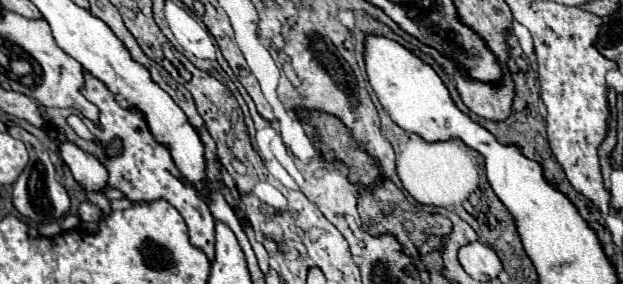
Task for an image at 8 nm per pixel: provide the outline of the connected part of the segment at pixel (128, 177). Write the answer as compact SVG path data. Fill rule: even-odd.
M84 70L84 88L82 88L82 96L86 96L86 100L90 100L98 110L98 122L88 120L86 116L82 116L76 108L46 108L42 104L38 104L42 118L50 124L56 124L64 130L66 138L76 144L80 150L96 156L100 160L100 164L106 166L108 170L108 186L116 188L124 194L126 200L132 202L140 202L140 200L158 200L164 198L166 202L170 202L186 220L188 226L188 234L190 234L190 242L198 248L202 248L206 252L206 256L210 258L210 262L214 260L214 218L208 210L208 204L202 200L202 196L198 194L198 190L178 172L178 166L174 164L170 150L158 142L152 134L150 128L146 124L146 118L142 116L142 112L138 112L136 108L122 108L116 102L116 96L98 80L94 78L90 72ZM70 114L78 114L82 118L82 122L88 126L88 130L94 134L94 140L82 140L68 124L66 118ZM112 138L120 138L124 142L124 152L118 158L106 158L104 156L104 144L110 142Z

